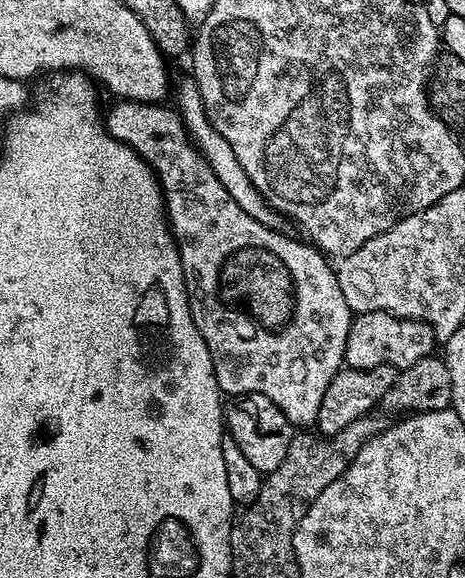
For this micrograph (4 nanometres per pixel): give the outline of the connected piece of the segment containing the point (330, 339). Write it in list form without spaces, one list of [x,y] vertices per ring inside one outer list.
[[[119,100],[108,112],[106,109],[105,123],[107,133],[130,146],[159,180],[167,223],[179,246],[189,310],[197,330],[201,330],[201,338],[205,338],[205,346],[209,346],[219,391],[231,398],[265,395],[296,429],[306,429],[315,424],[321,398],[325,398],[329,382],[345,364],[345,344],[349,342],[353,313],[345,302],[345,294],[341,294],[336,269],[332,265],[330,268],[328,257],[310,243],[294,240],[291,234],[274,232],[269,226],[261,226],[257,218],[249,218],[229,198],[229,190],[217,182],[217,174],[209,170],[209,162],[192,144],[183,119],[170,107],[163,107],[167,106]]]

